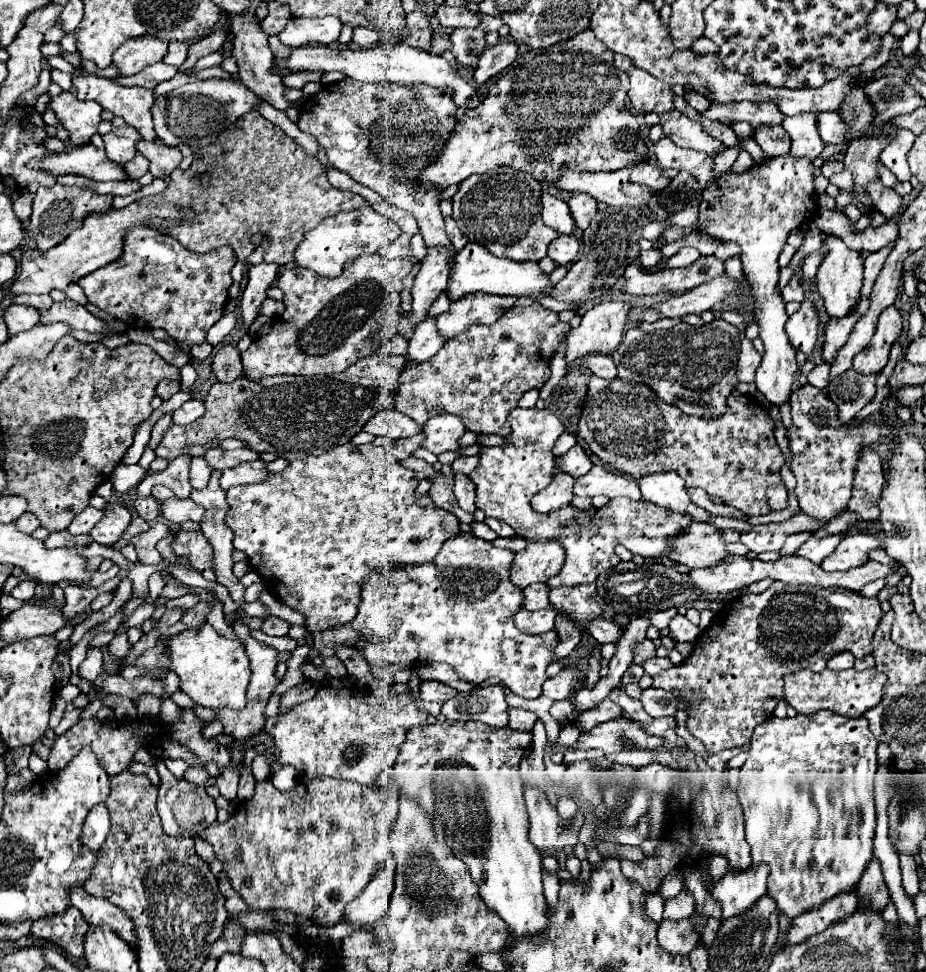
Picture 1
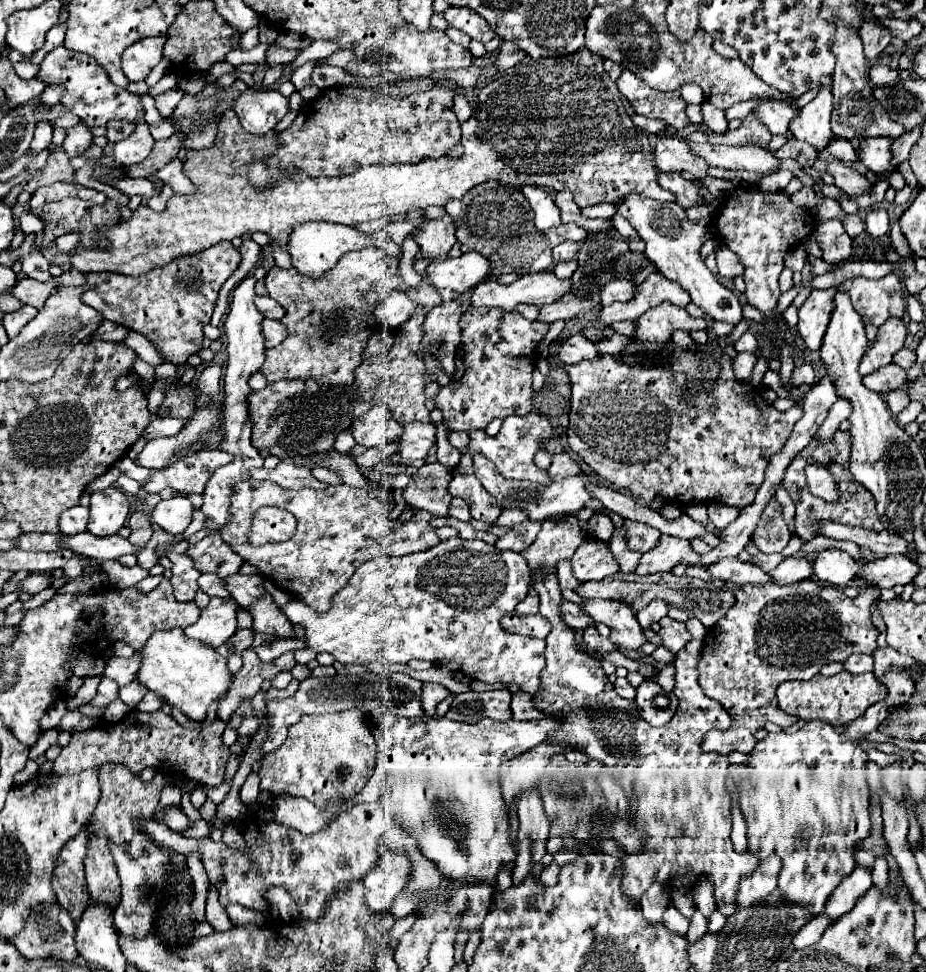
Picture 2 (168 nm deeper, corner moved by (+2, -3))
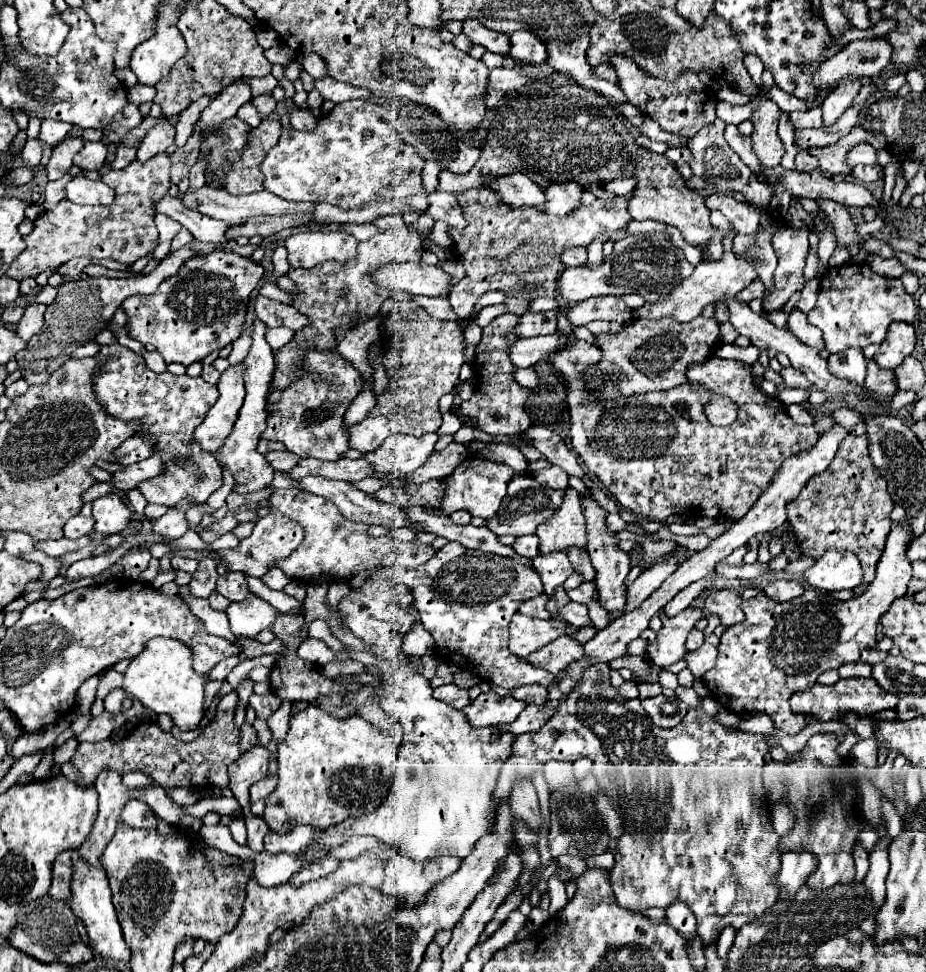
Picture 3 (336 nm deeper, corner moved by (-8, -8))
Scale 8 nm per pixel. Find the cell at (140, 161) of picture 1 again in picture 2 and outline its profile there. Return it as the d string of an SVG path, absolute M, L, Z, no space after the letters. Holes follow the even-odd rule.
M176 132L174 136L170 136L166 140L158 140L154 144L154 150L152 150L150 158L146 158L146 162L130 166L130 174L128 176L132 176L132 178L142 178L142 176L150 178L158 168L166 166L168 162L172 162L176 158L176 154L178 154L184 138L186 138L184 132L180 132L180 134Z

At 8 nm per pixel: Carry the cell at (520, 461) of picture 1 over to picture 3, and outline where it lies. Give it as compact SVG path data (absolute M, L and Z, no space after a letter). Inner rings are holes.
M470 459L468 465L458 465L456 471L452 475L446 477L446 497L442 501L440 515L450 515L458 509L466 509L472 513L472 517L482 517L482 519L490 519L492 515L496 515L498 507L500 507L500 499L504 499L506 495L506 485L510 483L510 479L516 477L512 475L512 467L504 465L504 463L492 463L492 461L482 461L482 459Z

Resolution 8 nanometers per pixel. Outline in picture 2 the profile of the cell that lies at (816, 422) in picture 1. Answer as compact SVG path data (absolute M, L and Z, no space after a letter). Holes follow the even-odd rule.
M810 464L806 468L806 480L808 480L808 488L814 496L826 498L828 502L834 502L834 498L838 498L838 492L836 492L836 486L830 478L830 472L824 466Z

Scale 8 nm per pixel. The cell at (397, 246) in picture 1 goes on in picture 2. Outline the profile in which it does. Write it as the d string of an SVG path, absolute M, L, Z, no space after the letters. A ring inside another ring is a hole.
M414 218L414 220L406 220L406 222L386 224L384 230L388 232L388 236L390 236L398 246L402 246L404 238L406 238L414 228L418 228L418 224L422 224L422 222L424 222L424 218Z

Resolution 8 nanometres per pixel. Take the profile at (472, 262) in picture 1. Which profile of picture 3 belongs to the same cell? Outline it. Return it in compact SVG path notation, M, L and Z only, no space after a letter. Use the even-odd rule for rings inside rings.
M390 263L374 275L380 287L390 291L406 291L410 295L426 297L448 297L452 289L452 275L438 265L420 263Z

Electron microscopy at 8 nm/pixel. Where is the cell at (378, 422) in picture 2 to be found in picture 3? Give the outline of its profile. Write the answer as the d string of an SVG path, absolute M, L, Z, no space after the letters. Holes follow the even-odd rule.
M368 417L350 429L350 447L362 453L376 451L392 435L388 417Z

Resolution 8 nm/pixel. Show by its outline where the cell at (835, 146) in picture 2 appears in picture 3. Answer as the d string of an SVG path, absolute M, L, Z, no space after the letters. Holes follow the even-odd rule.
M856 165L852 169L852 175L860 181L866 181L866 183L872 183L876 179L882 179L882 167L874 165L874 167L864 167L864 165Z

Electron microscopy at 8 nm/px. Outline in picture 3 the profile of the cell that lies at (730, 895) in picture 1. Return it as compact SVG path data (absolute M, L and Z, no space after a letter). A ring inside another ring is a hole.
M782 853L780 869L774 875L774 885L780 891L780 897L790 899L808 879L816 867L816 857L812 853Z

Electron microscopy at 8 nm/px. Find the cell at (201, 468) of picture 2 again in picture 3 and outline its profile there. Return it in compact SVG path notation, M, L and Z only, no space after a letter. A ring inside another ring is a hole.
M118 343L110 345L110 347L102 347L100 353L96 355L96 359L102 361L102 369L98 375L94 375L92 383L94 383L94 391L96 391L96 399L98 403L114 417L124 419L124 421L142 421L142 429L150 435L158 435L160 441L156 445L164 447L166 453L166 471L156 477L156 479L146 479L138 485L140 493L146 497L148 503L164 503L168 507L176 507L180 501L190 499L194 505L202 505L206 503L206 499L222 485L222 467L218 465L218 461L212 457L212 453L202 453L200 447L190 443L190 425L200 425L204 421L206 411L216 403L218 399L218 389L216 385L206 383L202 377L190 377L190 375L172 375L168 371L164 373L154 373L146 367L144 357L136 355L134 351L130 351L128 347L122 347Z

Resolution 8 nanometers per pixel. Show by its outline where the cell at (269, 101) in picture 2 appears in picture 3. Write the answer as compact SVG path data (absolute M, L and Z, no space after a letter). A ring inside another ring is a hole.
M300 107L290 109L290 125L298 131L312 131L316 127L316 121L318 119L308 109L300 109Z

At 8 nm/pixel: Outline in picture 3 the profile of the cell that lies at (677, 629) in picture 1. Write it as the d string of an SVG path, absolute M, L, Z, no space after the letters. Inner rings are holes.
M688 607L676 617L660 615L662 629L658 631L656 641L648 647L648 659L658 667L668 667L680 661L688 653L686 637L700 617L704 617L700 607Z

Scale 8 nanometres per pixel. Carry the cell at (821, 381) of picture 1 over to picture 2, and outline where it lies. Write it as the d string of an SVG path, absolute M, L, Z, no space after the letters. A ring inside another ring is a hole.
M800 364L792 370L792 376L790 376L790 382L794 386L802 386L802 384L812 384L814 382L814 370L810 364Z

